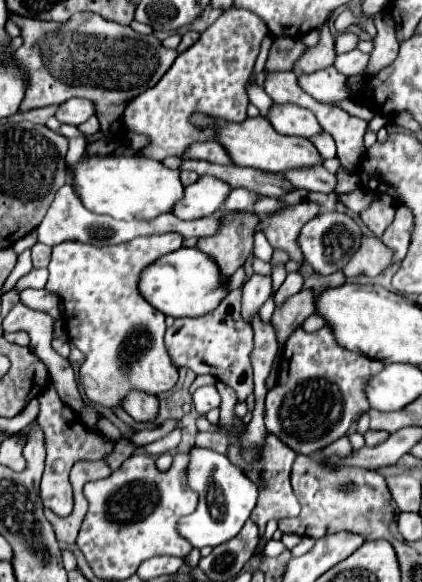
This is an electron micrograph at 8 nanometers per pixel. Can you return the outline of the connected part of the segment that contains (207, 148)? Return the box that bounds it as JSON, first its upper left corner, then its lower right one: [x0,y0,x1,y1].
[180,142,232,164]

